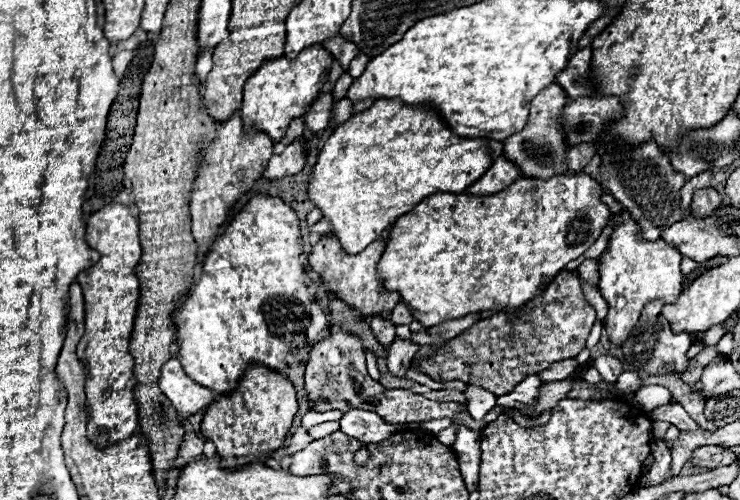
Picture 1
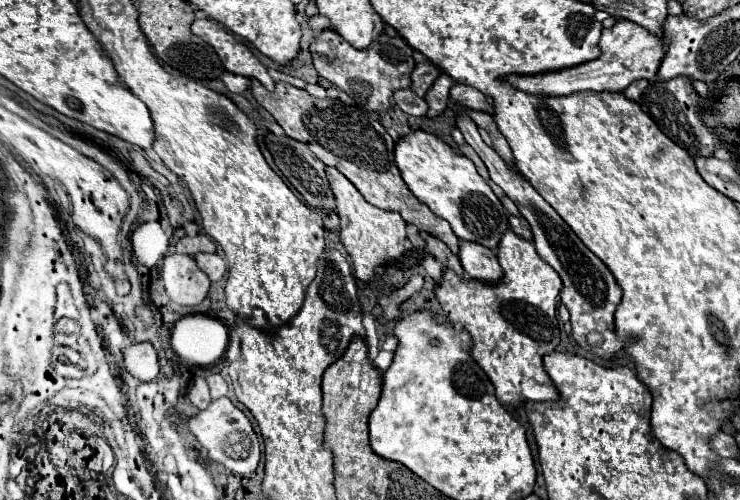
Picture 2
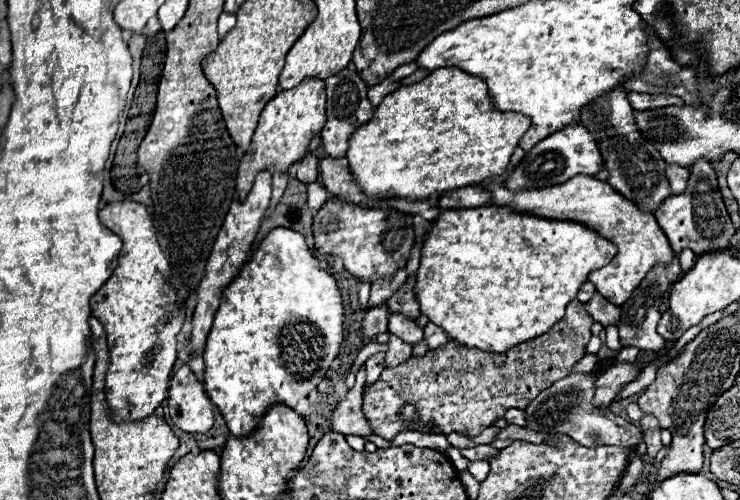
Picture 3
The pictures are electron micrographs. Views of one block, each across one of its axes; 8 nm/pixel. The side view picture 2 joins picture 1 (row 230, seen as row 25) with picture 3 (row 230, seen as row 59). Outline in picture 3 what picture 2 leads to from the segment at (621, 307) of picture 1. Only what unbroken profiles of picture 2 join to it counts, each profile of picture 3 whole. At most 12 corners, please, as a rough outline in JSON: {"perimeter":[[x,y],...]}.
{"perimeter":[[578,174],[490,204],[580,220],[618,252],[588,280],[622,306],[656,264],[674,258],[652,214]]}

